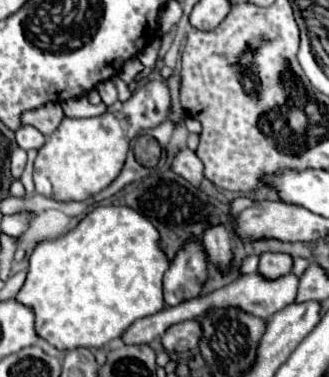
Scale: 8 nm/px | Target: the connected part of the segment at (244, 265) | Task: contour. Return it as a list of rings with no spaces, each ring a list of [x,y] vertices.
[[[249,255],[241,261],[241,265],[237,267],[237,271],[241,275],[249,275],[249,273],[257,273],[257,265],[259,265],[259,257],[257,255]]]

